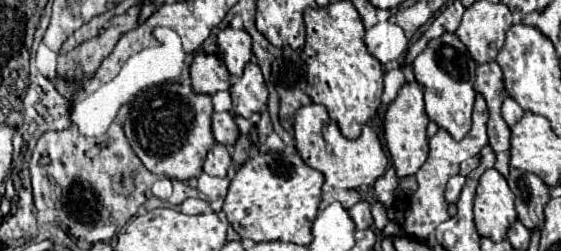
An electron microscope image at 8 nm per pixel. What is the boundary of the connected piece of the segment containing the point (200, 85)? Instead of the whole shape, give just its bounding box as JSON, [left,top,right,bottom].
[190,52,230,94]

